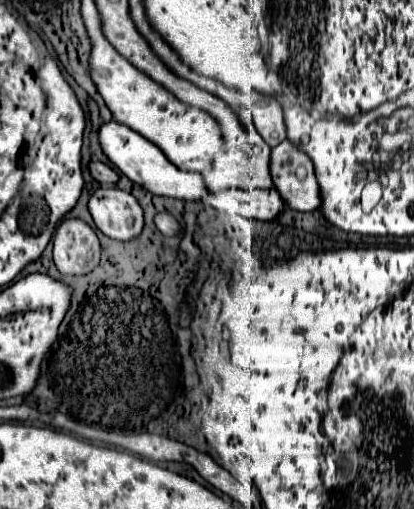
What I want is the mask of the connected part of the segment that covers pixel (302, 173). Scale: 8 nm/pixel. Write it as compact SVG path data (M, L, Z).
M282 141L270 153L270 177L282 203L296 211L318 209L318 185L306 155L290 141Z

